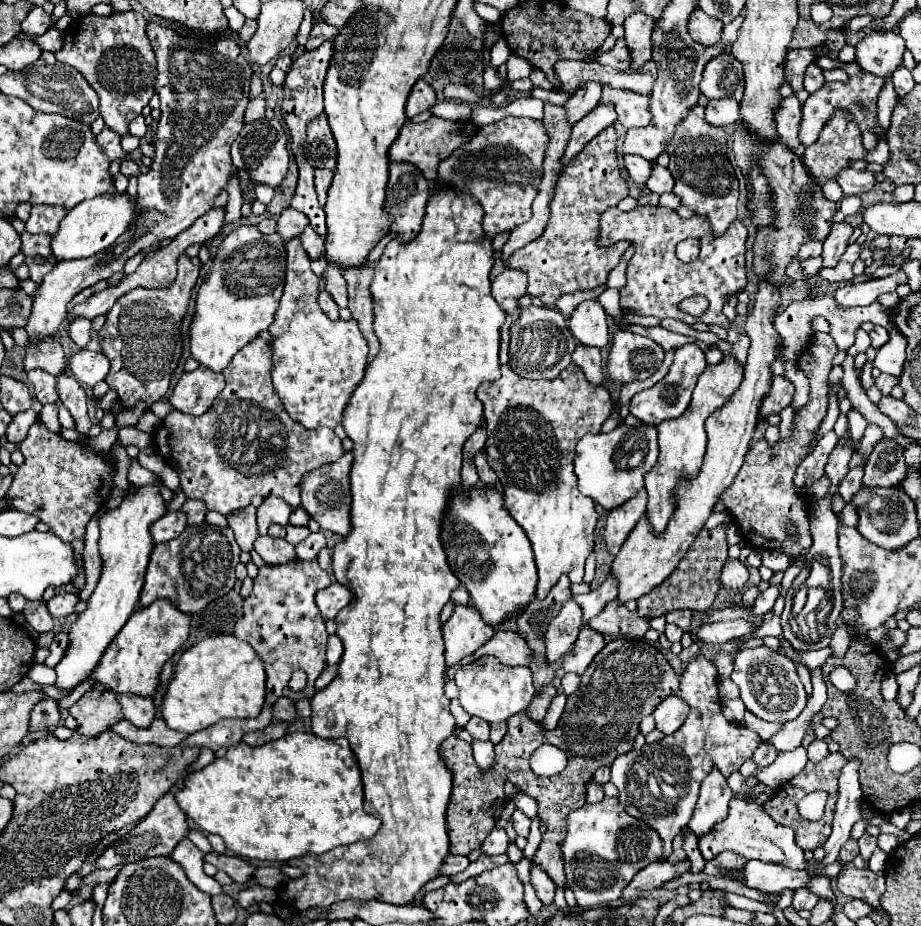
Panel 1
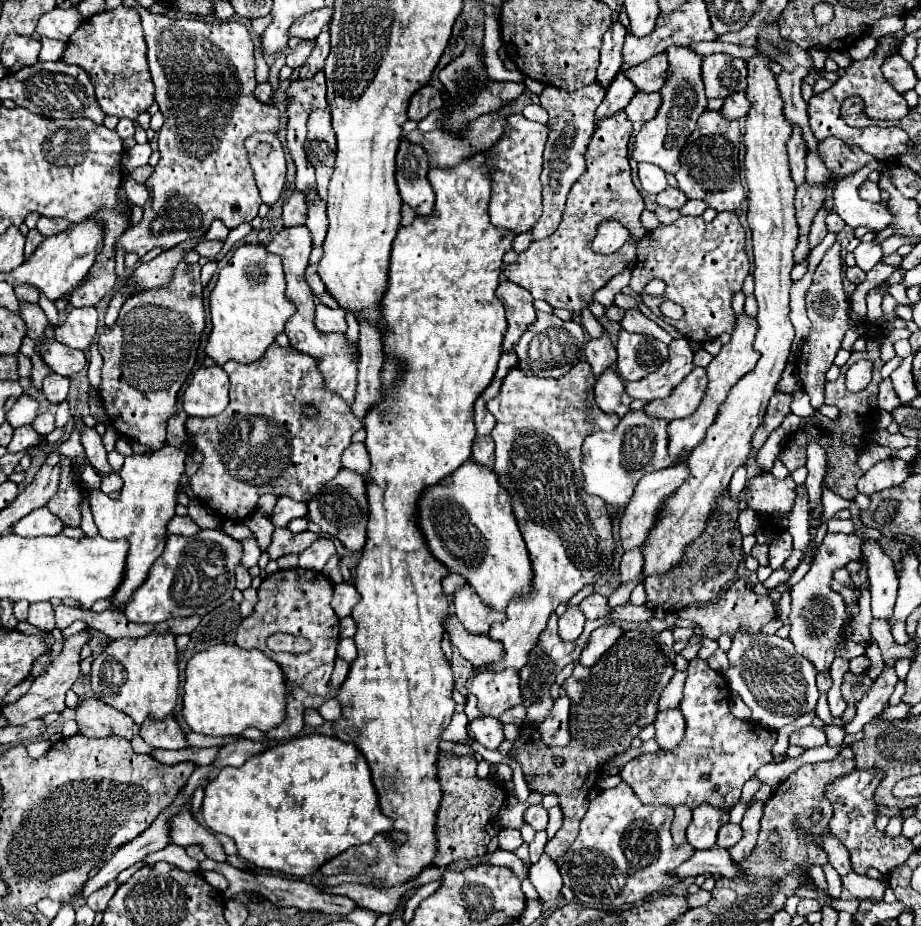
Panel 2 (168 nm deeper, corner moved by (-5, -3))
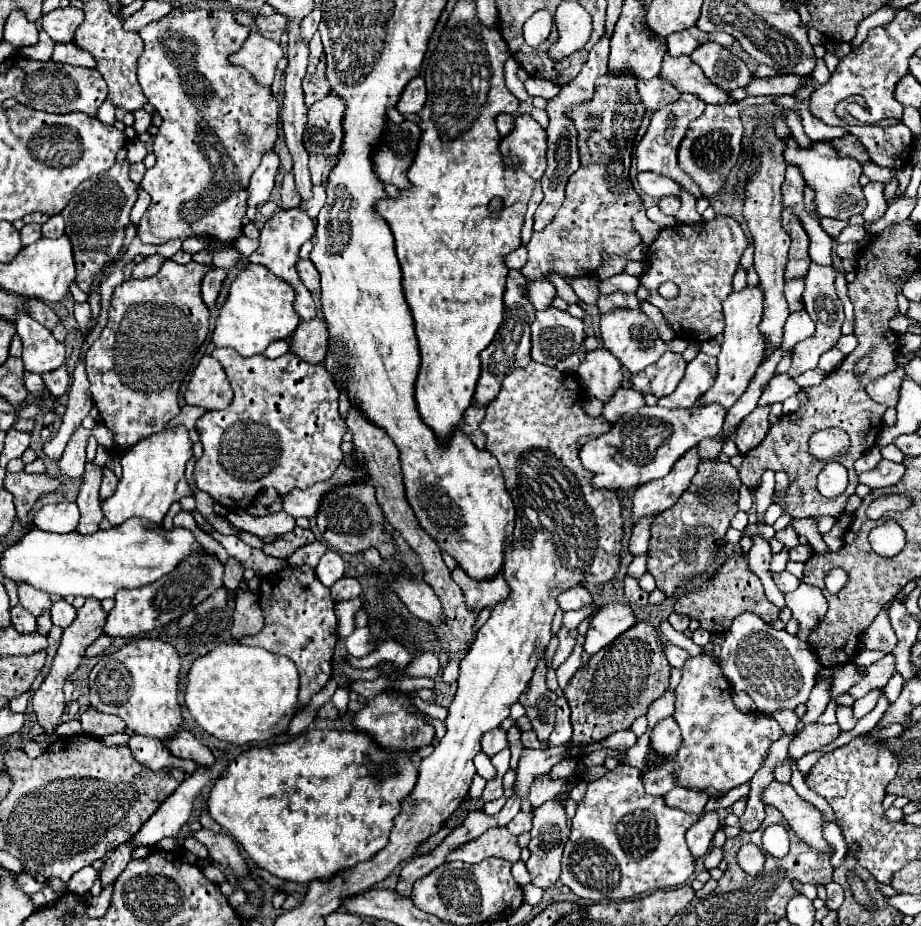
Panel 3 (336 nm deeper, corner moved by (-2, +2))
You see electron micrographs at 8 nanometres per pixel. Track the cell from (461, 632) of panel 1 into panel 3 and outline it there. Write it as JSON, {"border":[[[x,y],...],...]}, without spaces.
{"border":[[[455,568],[451,572],[453,580],[461,586],[469,608],[473,610],[481,610],[487,606],[495,606],[497,602],[505,600],[509,596],[509,586],[505,584],[503,572],[499,572],[493,580],[473,580],[465,574],[463,568]]]}

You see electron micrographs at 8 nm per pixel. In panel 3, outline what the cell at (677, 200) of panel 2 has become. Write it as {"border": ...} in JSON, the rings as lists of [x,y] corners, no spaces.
{"border":[[[665,196],[659,200],[659,210],[667,216],[675,216],[677,210],[681,208],[681,200],[679,198],[673,198],[673,196]]]}

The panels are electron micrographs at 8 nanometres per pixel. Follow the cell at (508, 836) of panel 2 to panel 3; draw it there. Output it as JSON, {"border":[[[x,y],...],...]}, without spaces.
{"border":[[[519,812],[519,814],[507,824],[507,828],[509,828],[515,836],[519,836],[519,834],[531,830],[531,822],[533,822],[533,812]]]}

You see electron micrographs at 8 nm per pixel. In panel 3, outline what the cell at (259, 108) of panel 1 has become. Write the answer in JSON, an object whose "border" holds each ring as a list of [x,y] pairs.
{"border":[[[251,32],[237,56],[231,56],[233,64],[245,66],[261,84],[271,86],[275,76],[275,66],[283,58],[283,50],[277,42]]]}

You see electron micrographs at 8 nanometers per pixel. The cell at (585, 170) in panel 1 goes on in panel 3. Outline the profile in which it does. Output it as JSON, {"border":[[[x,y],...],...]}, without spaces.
{"border":[[[625,72],[617,74],[617,76],[605,74],[605,76],[597,78],[593,100],[587,104],[581,104],[577,108],[571,108],[565,114],[569,116],[569,120],[573,120],[573,124],[577,128],[581,166],[569,178],[565,202],[559,208],[553,222],[547,224],[541,232],[533,232],[531,242],[527,244],[529,260],[521,272],[529,280],[543,280],[543,274],[551,272],[551,270],[561,274],[563,278],[579,278],[579,276],[585,276],[591,268],[597,270],[603,262],[603,258],[601,258],[603,254],[625,256],[629,250],[633,250],[637,244],[641,244],[641,236],[633,228],[633,214],[643,208],[643,202],[641,202],[639,194],[633,190],[633,184],[629,180],[633,138],[637,136],[637,130],[645,116],[645,106],[637,98],[637,80],[633,80],[633,76],[625,76]]]}

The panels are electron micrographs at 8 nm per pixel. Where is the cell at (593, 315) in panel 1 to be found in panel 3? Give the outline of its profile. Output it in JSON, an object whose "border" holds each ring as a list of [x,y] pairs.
{"border":[[[599,348],[585,354],[585,360],[577,370],[577,378],[587,394],[607,404],[613,398],[613,392],[617,392],[623,382],[621,362],[605,348]]]}

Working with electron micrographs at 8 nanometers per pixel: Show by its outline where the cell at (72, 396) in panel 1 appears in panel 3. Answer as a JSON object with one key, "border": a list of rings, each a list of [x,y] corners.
{"border":[[[87,462],[85,480],[81,484],[79,498],[77,498],[77,506],[81,510],[81,520],[79,520],[75,532],[93,534],[99,530],[99,522],[103,520],[101,502],[99,502],[101,472],[103,472],[103,468],[97,468],[97,466],[93,466],[93,462]]]}

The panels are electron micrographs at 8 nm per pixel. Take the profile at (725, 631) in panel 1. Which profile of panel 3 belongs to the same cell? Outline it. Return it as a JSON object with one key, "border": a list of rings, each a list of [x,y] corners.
{"border":[[[671,642],[665,644],[665,650],[663,652],[665,652],[665,658],[669,660],[669,666],[673,666],[673,668],[681,668],[683,662],[687,660],[687,652],[683,648],[671,644]]]}

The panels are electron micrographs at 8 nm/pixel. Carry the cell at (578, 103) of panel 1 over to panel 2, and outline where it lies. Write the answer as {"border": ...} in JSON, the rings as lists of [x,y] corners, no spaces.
{"border":[[[612,23],[608,33],[604,33],[604,45],[600,53],[600,65],[596,73],[596,81],[602,87],[608,87],[616,73],[622,69],[622,43],[626,29],[620,23]]]}

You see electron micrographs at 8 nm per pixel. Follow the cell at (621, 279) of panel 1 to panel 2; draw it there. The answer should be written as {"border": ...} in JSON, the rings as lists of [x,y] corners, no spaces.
{"border":[[[628,309],[622,317],[622,329],[624,331],[630,331],[630,333],[640,333],[640,335],[650,335],[650,337],[656,337],[658,341],[670,345],[672,343],[672,337],[652,319],[648,319],[646,315],[642,315],[640,309]]]}

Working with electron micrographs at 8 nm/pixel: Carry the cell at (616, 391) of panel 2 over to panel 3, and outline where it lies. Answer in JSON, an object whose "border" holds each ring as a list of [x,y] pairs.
{"border":[[[619,388],[615,396],[611,398],[609,404],[603,408],[603,418],[611,424],[615,424],[623,414],[627,412],[637,412],[639,408],[645,406],[645,398],[641,392],[631,390],[631,388]]]}

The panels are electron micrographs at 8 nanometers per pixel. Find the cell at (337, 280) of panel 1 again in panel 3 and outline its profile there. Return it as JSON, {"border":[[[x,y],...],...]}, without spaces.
{"border":[[[299,260],[297,272],[299,272],[299,278],[309,292],[319,292],[319,272],[311,260]]]}

